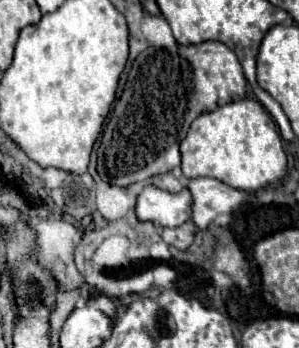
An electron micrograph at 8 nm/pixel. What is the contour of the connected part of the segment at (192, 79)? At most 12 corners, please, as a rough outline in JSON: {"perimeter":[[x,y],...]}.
{"perimeter":[[223,42],[149,46],[101,144],[109,184],[181,164],[205,112],[245,98]]}

